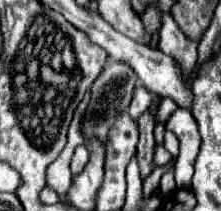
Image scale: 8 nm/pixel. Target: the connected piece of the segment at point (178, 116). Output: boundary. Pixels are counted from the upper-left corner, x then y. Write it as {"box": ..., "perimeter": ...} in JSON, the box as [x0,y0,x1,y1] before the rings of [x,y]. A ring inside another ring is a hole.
{"box":[168,109,200,189],"perimeter":[[[176,109],[168,117],[168,131],[172,131],[180,141],[178,165],[174,165],[176,185],[178,185],[178,189],[190,189],[194,161],[200,151],[200,133],[198,133],[198,125],[196,125],[192,111],[190,109]]]}

